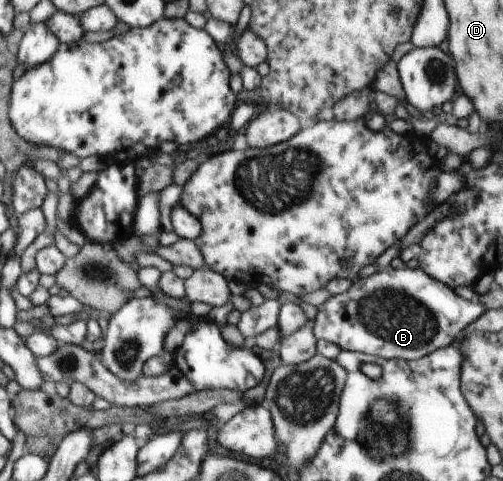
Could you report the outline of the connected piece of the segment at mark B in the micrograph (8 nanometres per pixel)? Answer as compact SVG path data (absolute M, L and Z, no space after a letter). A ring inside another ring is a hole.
M388 265L367 277L357 277L346 291L330 296L319 304L313 317L312 331L316 342L324 339L328 343L336 343L340 350L362 352L385 360L415 360L454 344L460 331L479 318L485 309L475 297L469 301L462 299L454 294L453 289L432 279L419 267L408 269L404 265L401 269L393 269Z

